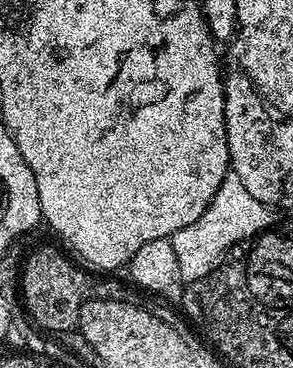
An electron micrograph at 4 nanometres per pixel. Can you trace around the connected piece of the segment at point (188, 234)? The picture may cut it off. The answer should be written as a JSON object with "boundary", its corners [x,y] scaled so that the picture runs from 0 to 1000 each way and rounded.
{"boundary":[[[778,467],[700,576],[686,576],[672,598],[659,598],[580,644],[590,685],[604,685],[614,758],[642,769],[706,753],[734,704],[765,693],[765,682],[778,682],[812,658],[894,636],[898,628],[922,628],[932,614],[925,582],[928,563],[908,560],[891,543],[870,543],[836,500],[823,500],[823,478]]]}

